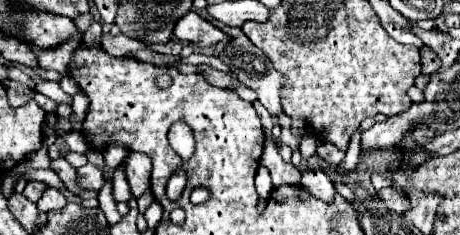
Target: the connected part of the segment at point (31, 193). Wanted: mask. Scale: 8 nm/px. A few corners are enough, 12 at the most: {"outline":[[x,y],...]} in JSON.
{"outline":[[28,182],[24,194],[30,202],[38,202],[46,190],[42,182]]}

